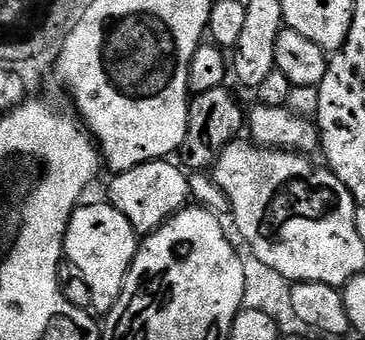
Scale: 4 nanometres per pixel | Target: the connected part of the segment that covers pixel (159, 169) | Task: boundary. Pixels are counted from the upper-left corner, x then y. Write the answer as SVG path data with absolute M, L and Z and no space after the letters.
M155 159L151 163L142 163L128 171L120 171L107 187L106 198L133 225L135 234L146 237L156 231L166 220L173 218L191 199L189 175L182 166L174 162Z

